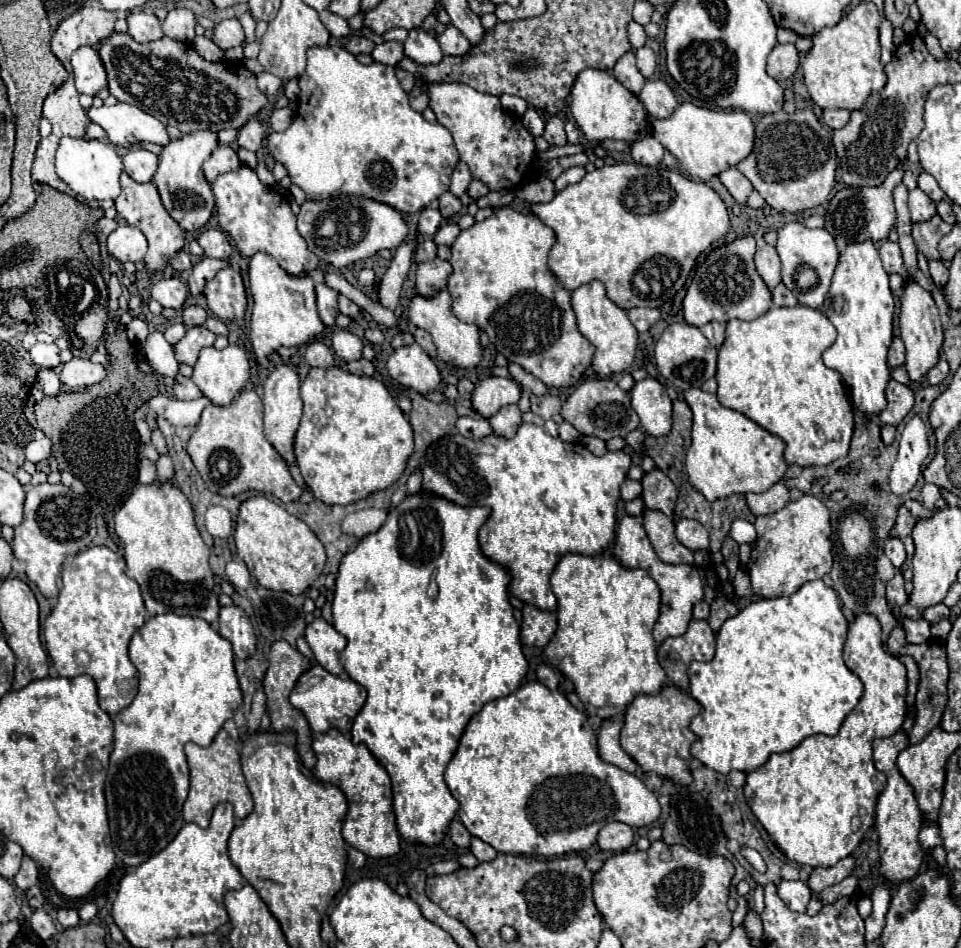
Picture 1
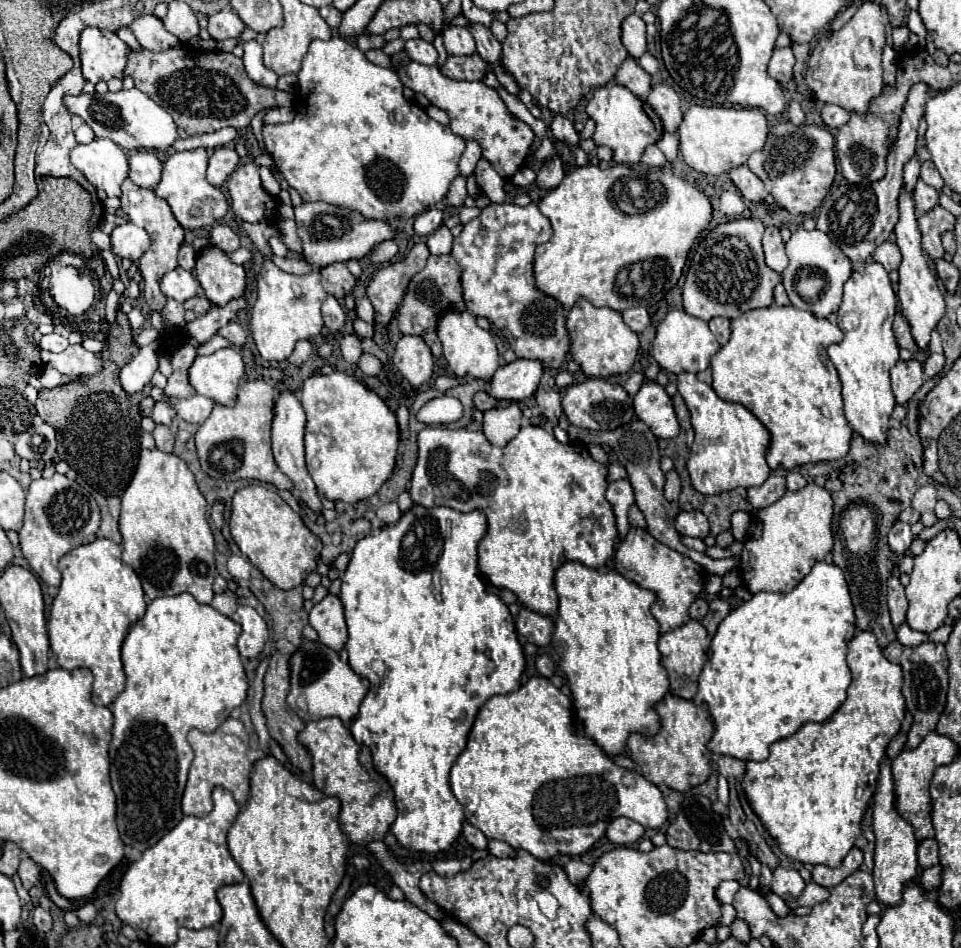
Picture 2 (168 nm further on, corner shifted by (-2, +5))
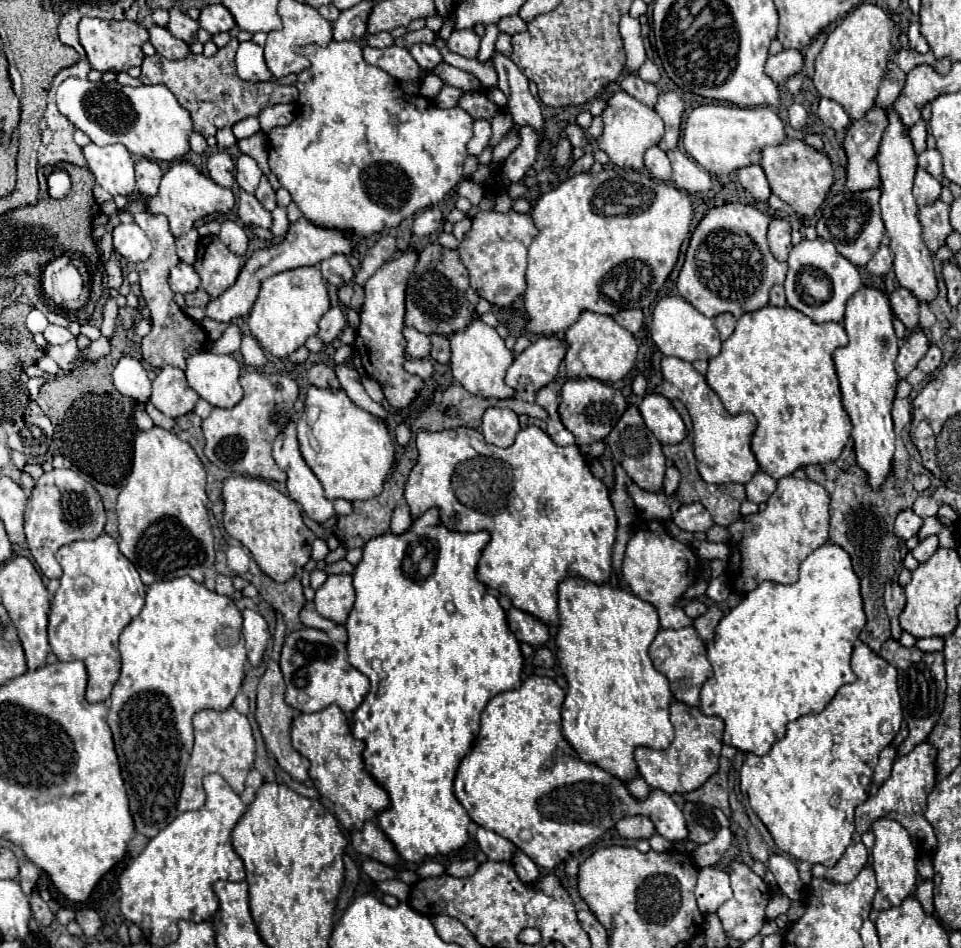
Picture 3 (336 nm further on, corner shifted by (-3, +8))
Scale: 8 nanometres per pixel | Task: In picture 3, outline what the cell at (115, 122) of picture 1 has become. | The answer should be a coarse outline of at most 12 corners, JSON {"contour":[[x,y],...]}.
{"contour":[[68,77],[60,113],[96,145],[166,163],[190,113],[166,85]]}

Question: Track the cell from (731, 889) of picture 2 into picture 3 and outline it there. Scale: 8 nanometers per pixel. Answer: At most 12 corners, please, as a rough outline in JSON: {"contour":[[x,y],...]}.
{"contour":[[702,869],[694,895],[704,915],[732,897],[728,873]]}

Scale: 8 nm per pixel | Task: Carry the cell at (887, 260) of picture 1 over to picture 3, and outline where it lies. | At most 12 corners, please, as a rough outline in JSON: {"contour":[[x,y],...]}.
{"contour":[[880,245],[866,269],[872,275],[886,275],[894,255],[890,247]]}

